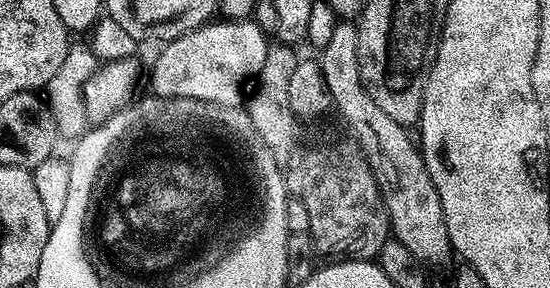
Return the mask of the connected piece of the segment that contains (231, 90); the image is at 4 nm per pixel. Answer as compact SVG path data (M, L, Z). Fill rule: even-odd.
M253 18L248 19L226 19L225 21L221 21L222 23L218 23L219 21L211 21L204 24L203 27L197 27L196 29L192 29L188 33L184 33L180 37L176 37L175 39L169 40L165 44L166 47L162 52L159 53L158 56L154 59L154 68L149 68L148 71L148 79L150 75L150 88L149 90L153 92L155 95L159 95L160 97L188 97L189 99L195 99L196 101L208 101L209 103L218 103L222 107L228 107L231 109L237 108L239 104L238 102L242 99L242 86L245 85L246 79L253 80L258 74L262 71L262 66L264 65L264 57L268 57L268 49L272 45L271 40L268 38L265 33L260 29L260 25L256 25L254 23Z

